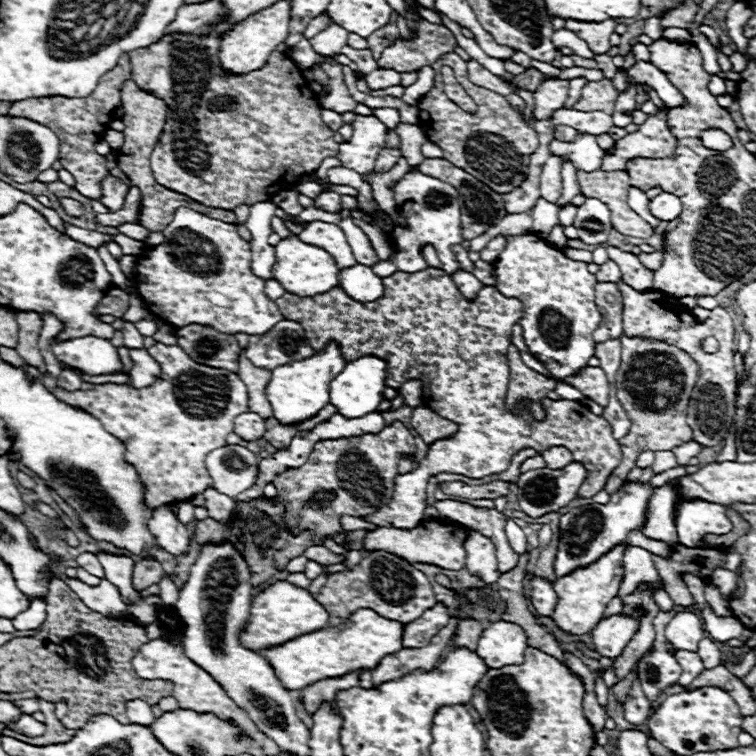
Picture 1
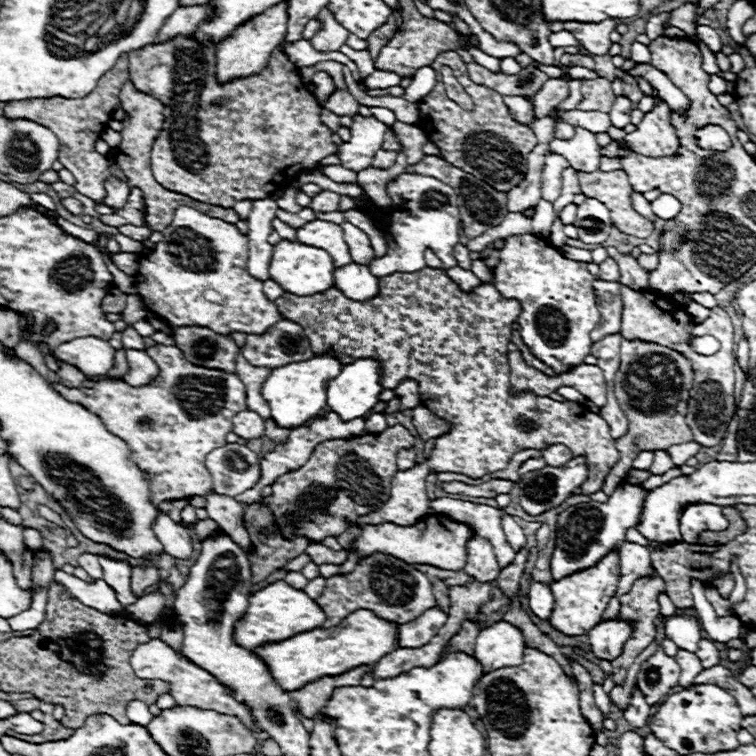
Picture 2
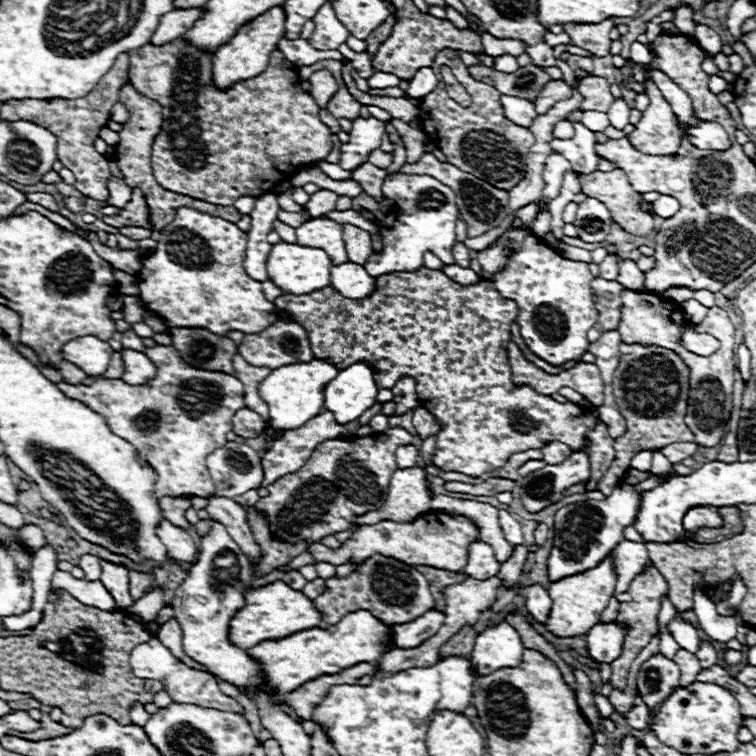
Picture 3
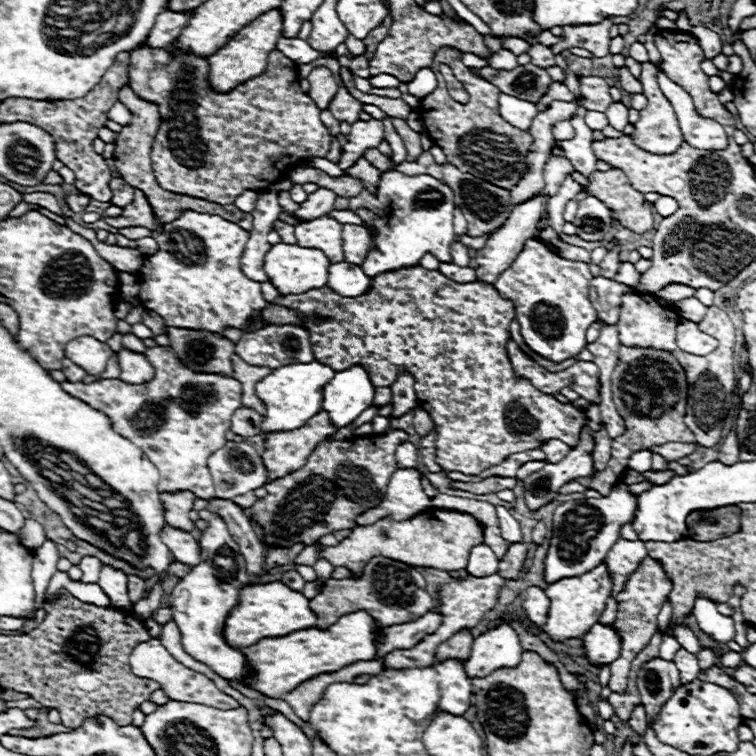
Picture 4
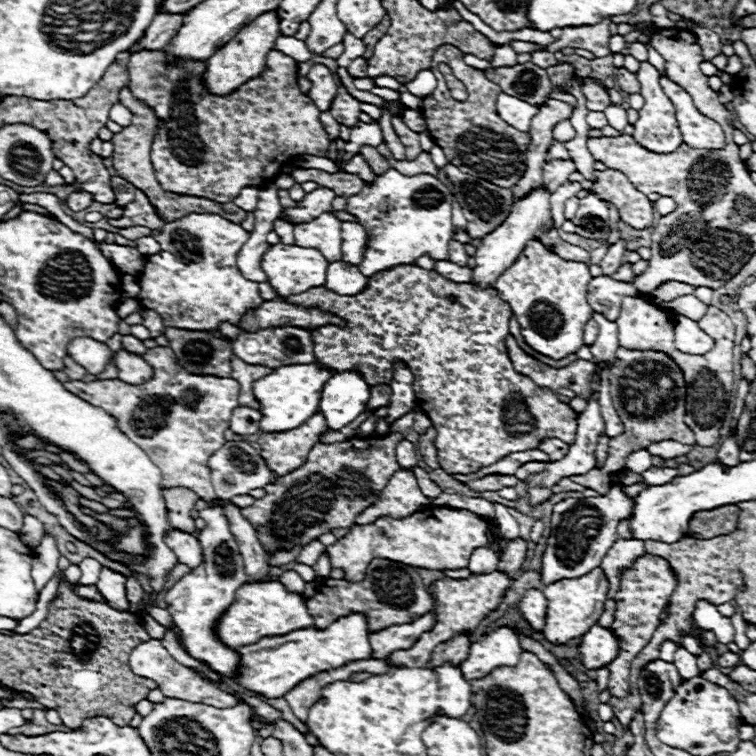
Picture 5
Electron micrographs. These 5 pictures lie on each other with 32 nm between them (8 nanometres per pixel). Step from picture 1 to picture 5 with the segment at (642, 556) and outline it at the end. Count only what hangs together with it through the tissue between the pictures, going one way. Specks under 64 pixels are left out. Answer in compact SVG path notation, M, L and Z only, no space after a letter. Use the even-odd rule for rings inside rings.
M632 538L632 540L618 540L610 550L608 554L604 556L600 568L604 570L604 576L608 578L608 598L614 598L614 594L618 592L618 578L620 578L620 566L622 568L628 568L636 556L642 556L646 550L644 550L644 542Z

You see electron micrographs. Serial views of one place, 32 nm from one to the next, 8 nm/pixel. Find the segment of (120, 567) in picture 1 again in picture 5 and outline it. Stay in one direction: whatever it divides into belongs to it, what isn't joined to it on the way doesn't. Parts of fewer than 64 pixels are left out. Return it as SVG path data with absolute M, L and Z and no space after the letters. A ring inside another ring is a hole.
M102 568L100 580L96 582L96 588L104 596L108 606L112 606L114 610L128 610L130 604L126 600L124 584L126 584L126 578L122 574L116 574L108 568Z

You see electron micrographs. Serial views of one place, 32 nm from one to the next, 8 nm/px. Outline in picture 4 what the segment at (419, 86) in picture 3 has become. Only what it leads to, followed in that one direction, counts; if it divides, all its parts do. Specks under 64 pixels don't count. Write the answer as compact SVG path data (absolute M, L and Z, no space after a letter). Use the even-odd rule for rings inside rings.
M422 68L416 72L414 80L408 82L408 92L416 98L424 98L428 96L432 90L436 88L436 76L430 68Z

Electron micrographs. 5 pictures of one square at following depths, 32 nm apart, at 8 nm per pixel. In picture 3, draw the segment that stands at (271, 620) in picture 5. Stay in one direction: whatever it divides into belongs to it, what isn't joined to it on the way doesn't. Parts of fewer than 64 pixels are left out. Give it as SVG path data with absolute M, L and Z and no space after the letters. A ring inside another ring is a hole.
M282 580L260 588L250 588L244 592L244 598L244 610L240 610L240 614L236 614L236 618L232 620L232 642L236 642L236 646L244 646L244 650L256 646L262 640L278 640L300 630L316 628L320 622L320 612L312 606L310 598L306 598L298 590L292 590Z

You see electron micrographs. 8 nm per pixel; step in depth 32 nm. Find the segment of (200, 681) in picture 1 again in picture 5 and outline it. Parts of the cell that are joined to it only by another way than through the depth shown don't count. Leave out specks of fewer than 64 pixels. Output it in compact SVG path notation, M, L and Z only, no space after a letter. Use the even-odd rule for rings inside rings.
M150 639L148 642L142 642L130 654L130 668L134 674L154 680L158 684L158 688L162 690L164 696L168 698L184 698L188 702L204 702L208 706L216 706L216 708L228 708L228 706L236 706L236 698L232 694L226 694L222 690L218 690L214 684L210 684L208 680L204 680L200 674L192 672L190 668L182 666L180 662L176 662L168 650L160 644L160 640Z

